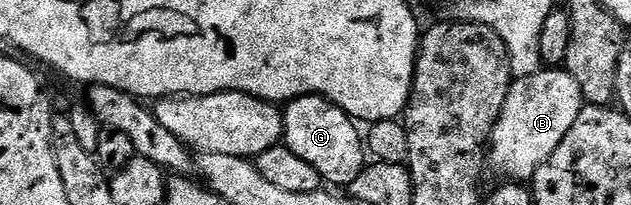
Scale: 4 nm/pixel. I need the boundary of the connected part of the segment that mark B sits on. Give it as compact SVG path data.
M541 68L533 76L515 78L501 108L501 116L491 129L486 165L490 169L492 166L503 180L523 184L534 179L537 168L541 168L541 164L553 156L557 144L565 140L584 105L583 93L566 69Z

